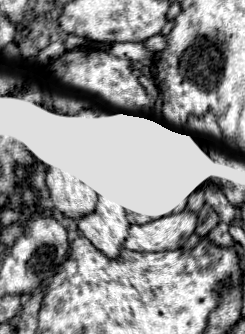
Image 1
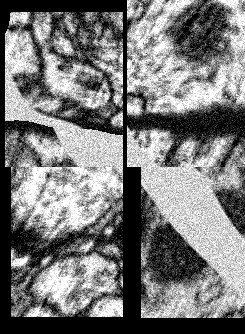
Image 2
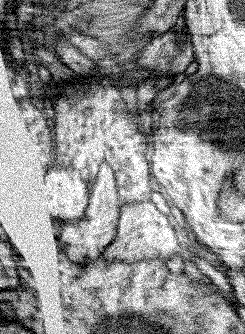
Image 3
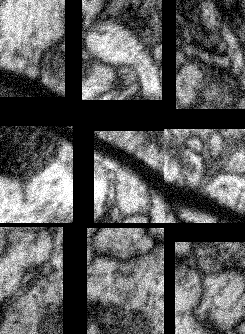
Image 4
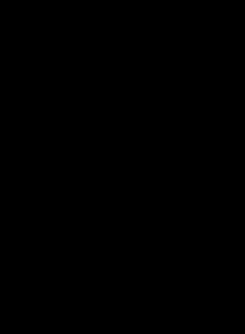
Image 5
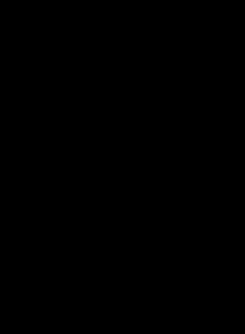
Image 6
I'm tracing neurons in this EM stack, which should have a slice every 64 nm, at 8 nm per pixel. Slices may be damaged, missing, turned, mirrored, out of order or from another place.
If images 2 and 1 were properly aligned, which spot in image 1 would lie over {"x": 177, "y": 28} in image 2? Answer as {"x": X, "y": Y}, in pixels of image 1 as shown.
{"x": 124, "y": 316}

